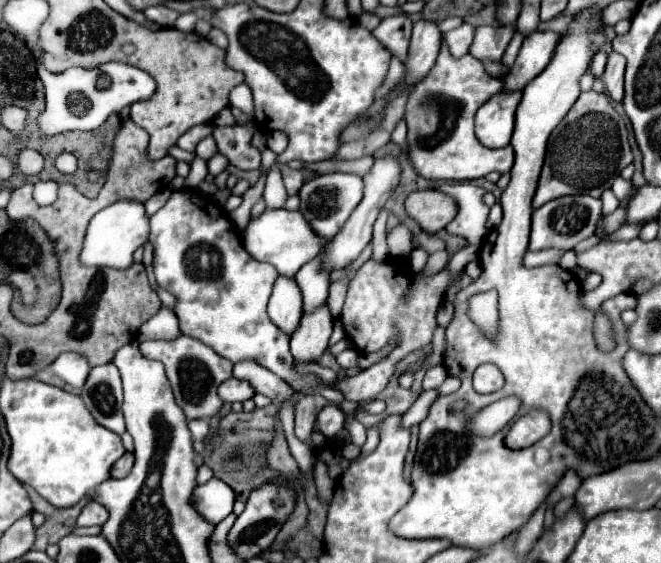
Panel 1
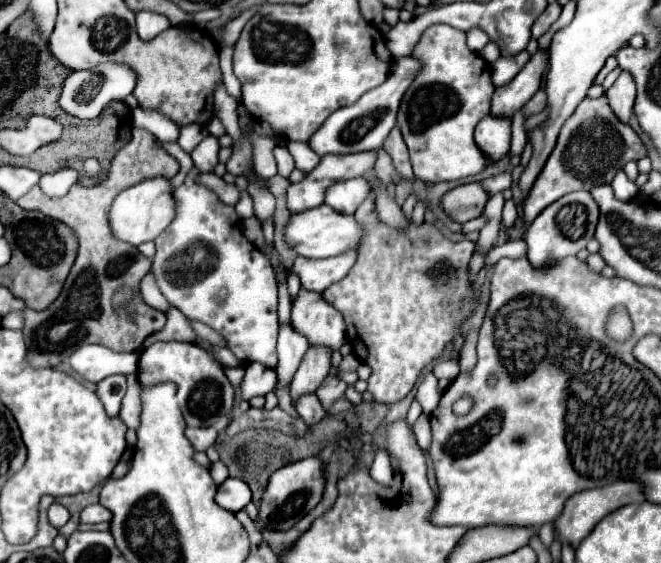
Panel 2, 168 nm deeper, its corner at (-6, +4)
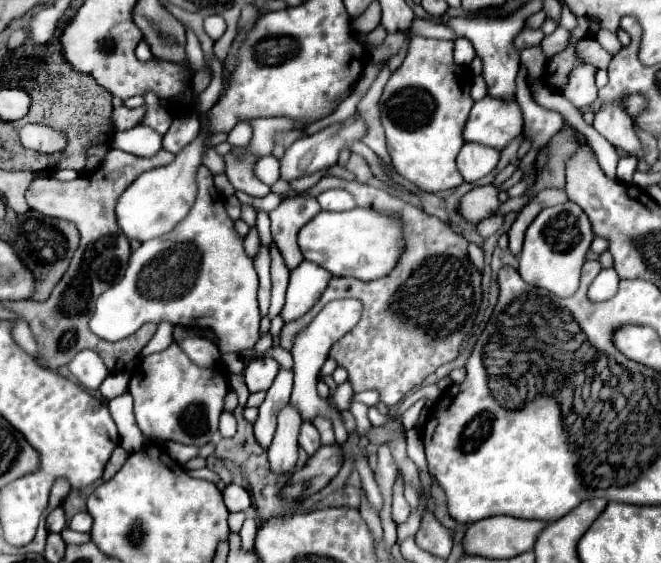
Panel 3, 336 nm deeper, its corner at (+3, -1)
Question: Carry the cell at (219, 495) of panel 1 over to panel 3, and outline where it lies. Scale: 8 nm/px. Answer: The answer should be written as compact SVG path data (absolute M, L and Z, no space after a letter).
M236 483L226 485L226 489L222 491L222 497L224 497L224 505L228 507L230 513L246 511L246 509L252 505L252 501L250 501L250 493L248 493L244 487L236 485Z

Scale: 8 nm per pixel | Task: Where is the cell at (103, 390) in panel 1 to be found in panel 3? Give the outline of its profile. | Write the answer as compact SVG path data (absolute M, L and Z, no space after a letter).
M120 371L120 373L110 373L108 379L105 379L100 386L102 397L106 397L108 401L122 395L128 389L128 381L130 381L130 373Z

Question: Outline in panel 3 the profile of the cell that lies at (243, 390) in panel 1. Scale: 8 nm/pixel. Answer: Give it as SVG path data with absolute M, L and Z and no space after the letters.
M254 359L246 365L244 377L246 377L246 387L250 393L258 391L268 391L270 383L274 381L274 375L278 373L278 363L274 359Z

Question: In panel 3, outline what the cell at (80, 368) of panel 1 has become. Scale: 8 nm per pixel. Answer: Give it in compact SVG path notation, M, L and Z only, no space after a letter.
M80 351L70 363L70 373L80 381L84 389L98 389L100 383L110 375L108 367L102 363L100 355L96 351Z

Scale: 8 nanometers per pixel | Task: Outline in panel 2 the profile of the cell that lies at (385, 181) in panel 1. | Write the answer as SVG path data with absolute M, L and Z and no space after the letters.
M355 252L333 256L327 260L297 258L293 264L293 272L299 276L299 282L305 290L323 292L323 290L327 290L327 286L331 286L331 284L339 282L343 276L347 276L351 266L355 264L355 258L357 258Z

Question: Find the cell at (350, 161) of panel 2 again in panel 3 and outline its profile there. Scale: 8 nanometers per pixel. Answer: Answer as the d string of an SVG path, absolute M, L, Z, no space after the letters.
M304 193L284 199L274 211L270 211L272 237L280 247L288 269L294 269L304 259L296 245L296 235L318 211L318 199Z

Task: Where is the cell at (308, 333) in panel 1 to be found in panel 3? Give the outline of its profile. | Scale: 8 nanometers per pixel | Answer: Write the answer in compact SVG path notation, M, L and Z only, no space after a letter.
M288 403L278 413L278 429L276 429L276 435L268 449L268 459L276 473L294 471L296 457L298 457L298 427L300 427L300 423L302 423L302 417L298 413L298 407L292 403Z

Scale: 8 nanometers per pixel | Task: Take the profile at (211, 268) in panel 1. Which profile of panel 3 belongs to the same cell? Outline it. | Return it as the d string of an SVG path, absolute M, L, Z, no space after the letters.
M198 167L196 171L196 201L188 215L164 237L146 241L136 249L130 257L126 275L120 283L112 285L104 291L96 301L96 313L90 321L90 329L106 339L120 341L134 331L138 331L144 323L152 321L170 321L180 327L204 327L214 329L220 337L220 353L236 353L242 349L250 349L260 339L260 309L258 309L258 275L254 271L252 259L244 253L242 237L234 231L234 221L226 215L224 199L216 191L212 183L212 173L206 167Z

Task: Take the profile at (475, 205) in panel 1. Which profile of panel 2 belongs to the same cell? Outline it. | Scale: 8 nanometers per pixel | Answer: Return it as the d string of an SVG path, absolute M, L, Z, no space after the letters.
M503 172L503 174L497 174L497 176L491 176L491 178L481 180L481 184L483 184L485 190L489 192L489 196L493 196L495 192L507 190L507 188L513 184L513 178L511 178L509 172Z

